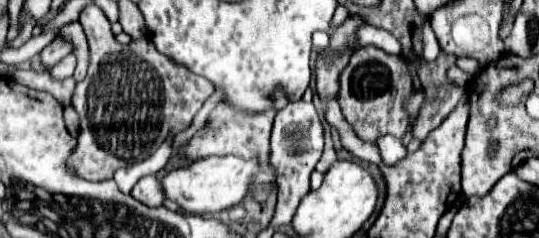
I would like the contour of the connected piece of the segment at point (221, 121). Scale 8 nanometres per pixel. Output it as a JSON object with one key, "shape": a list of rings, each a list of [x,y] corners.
{"shape":[[[278,86],[272,94],[270,94],[270,100],[274,104],[274,108],[270,110],[264,110],[260,114],[246,114],[242,110],[238,110],[236,106],[228,104],[228,102],[220,102],[214,112],[210,114],[210,120],[208,124],[198,130],[192,140],[184,146],[180,146],[178,154],[180,158],[188,160],[188,162],[194,162],[198,158],[206,158],[210,154],[234,154],[234,156],[240,156],[240,158],[254,158],[258,156],[258,160],[262,160],[262,170],[272,170],[270,164],[268,164],[268,154],[270,154],[270,130],[272,130],[272,122],[274,122],[274,116],[288,104],[288,96],[286,96],[286,90],[282,86]]]}

